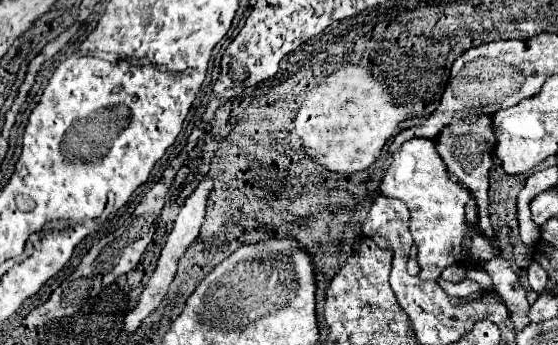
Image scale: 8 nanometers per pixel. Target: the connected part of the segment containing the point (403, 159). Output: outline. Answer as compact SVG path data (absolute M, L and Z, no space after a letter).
M429 139L405 141L395 153L393 163L387 167L379 189L385 197L397 197L407 203L411 211L411 235L417 245L417 263L421 267L419 279L439 279L445 267L459 261L461 239L465 233L465 203L471 193L457 181L449 179L447 167Z

